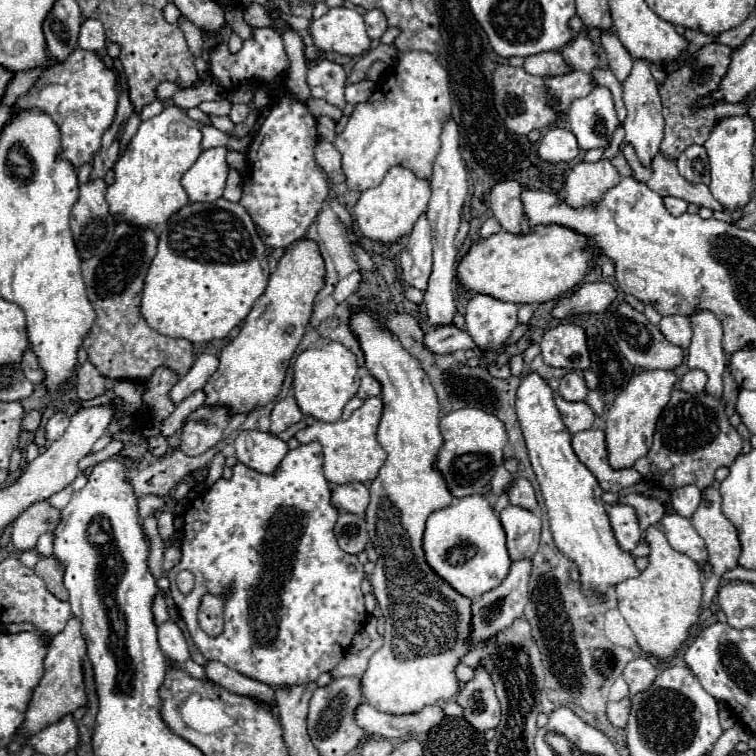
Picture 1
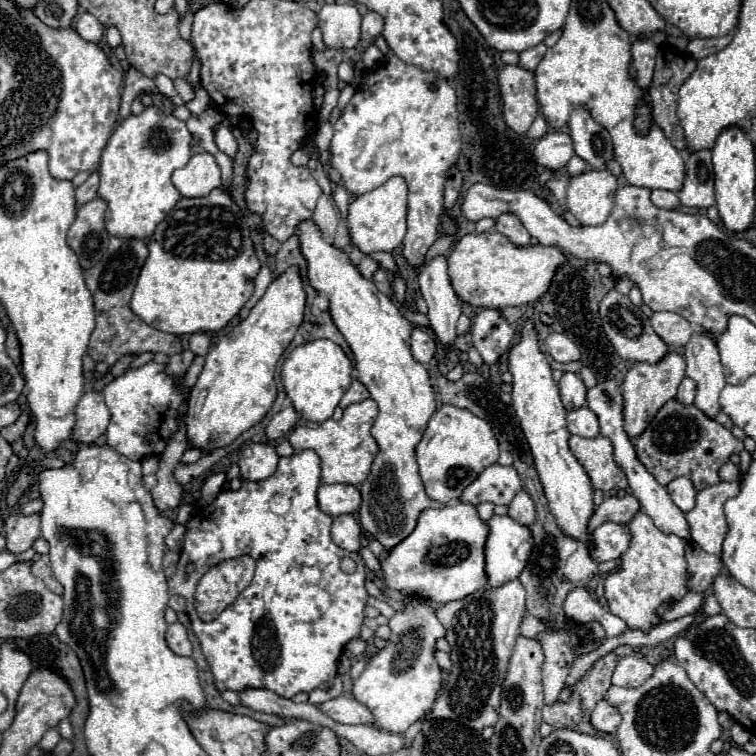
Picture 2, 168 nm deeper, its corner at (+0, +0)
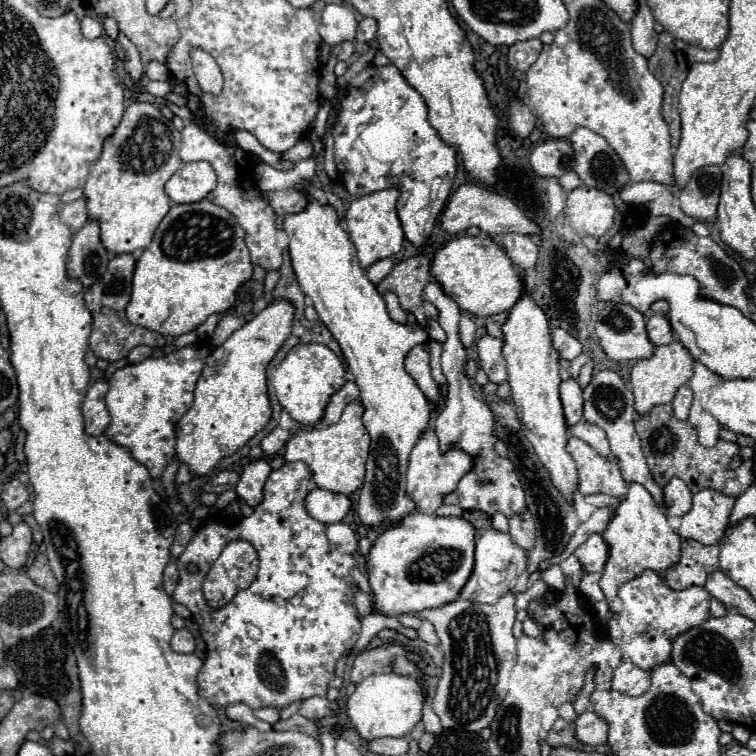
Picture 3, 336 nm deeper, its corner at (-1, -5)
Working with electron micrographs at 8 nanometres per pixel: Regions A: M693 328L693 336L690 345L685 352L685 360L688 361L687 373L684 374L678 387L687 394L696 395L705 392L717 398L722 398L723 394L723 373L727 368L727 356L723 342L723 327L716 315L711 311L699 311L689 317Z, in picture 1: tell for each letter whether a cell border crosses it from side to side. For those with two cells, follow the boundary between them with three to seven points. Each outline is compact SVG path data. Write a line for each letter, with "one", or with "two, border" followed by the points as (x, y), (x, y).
A: two, border (690, 370), (698, 368), (706, 375), (704, 391)

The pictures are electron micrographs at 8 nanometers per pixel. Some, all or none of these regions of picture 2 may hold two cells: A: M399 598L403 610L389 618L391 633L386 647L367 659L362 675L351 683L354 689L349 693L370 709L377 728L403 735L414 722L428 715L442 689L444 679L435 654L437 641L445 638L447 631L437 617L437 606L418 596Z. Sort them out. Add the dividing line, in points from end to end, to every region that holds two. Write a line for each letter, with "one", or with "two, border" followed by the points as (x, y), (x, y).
A: one

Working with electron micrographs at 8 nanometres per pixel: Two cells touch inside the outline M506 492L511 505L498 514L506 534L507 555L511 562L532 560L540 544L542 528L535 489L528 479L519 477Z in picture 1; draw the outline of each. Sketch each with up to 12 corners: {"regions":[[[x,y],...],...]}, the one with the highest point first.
{"regions":[[[524,477],[506,492],[511,505],[538,513],[535,489]],[[508,505],[498,514],[511,562],[532,560],[538,513]]]}

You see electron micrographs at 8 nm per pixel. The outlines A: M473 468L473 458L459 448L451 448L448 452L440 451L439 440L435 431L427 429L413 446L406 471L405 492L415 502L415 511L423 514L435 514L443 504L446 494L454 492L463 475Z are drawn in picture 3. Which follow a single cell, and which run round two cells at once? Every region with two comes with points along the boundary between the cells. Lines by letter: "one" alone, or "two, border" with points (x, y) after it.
A: one

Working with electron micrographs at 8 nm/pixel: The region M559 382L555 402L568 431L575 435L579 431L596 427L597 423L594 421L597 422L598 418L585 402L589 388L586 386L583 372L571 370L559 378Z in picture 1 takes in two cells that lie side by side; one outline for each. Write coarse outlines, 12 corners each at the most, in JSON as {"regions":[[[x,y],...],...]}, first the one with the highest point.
{"regions":[[[583,372],[559,378],[556,393],[571,402],[585,401],[589,388]],[[585,401],[555,402],[572,435],[596,427],[598,418]]]}

